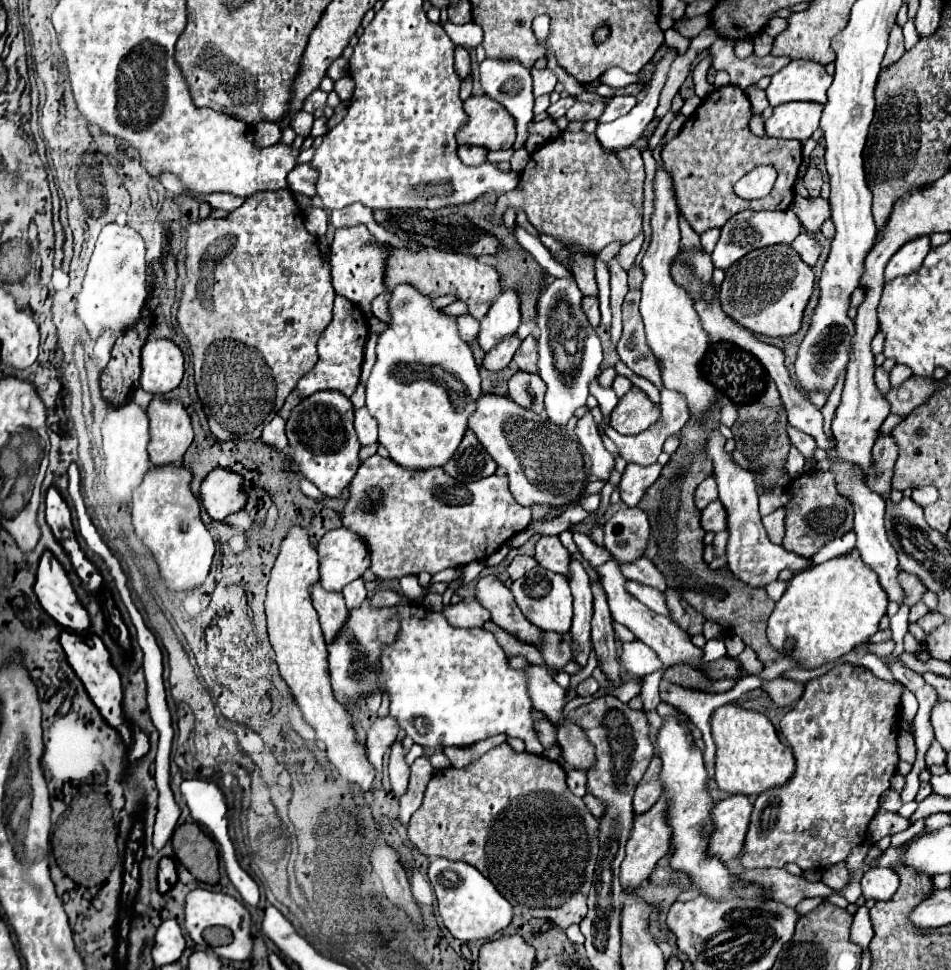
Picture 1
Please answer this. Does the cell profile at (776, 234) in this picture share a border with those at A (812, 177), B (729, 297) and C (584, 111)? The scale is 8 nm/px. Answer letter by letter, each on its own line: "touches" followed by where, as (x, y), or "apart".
A: apart
B: touches (755, 249)
C: apart

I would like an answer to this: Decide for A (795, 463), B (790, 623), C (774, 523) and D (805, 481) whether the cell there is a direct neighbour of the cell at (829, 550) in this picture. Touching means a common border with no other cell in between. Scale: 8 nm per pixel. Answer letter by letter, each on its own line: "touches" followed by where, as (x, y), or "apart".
A: apart
B: touches (833, 557)
C: apart
D: touches (829, 541)

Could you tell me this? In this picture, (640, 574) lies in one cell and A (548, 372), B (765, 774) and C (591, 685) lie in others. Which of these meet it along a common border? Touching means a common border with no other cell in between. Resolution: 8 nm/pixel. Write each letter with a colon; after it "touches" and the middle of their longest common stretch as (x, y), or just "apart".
A: apart
B: apart
C: apart

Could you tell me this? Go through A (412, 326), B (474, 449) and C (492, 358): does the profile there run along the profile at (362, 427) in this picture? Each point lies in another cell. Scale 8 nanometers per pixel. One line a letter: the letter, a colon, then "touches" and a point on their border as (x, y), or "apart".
A: touches (376, 421)
B: apart
C: apart

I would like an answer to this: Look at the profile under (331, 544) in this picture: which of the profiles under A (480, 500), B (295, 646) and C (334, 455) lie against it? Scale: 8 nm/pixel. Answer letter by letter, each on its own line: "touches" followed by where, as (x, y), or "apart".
A: touches (361, 540)
B: touches (319, 564)
C: apart

